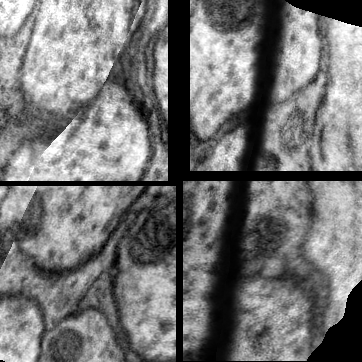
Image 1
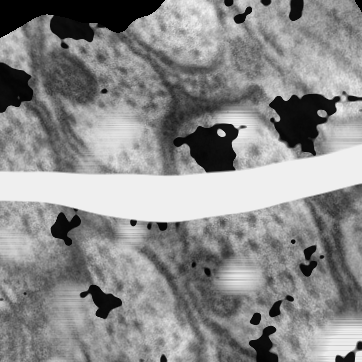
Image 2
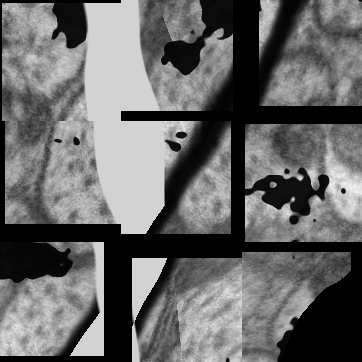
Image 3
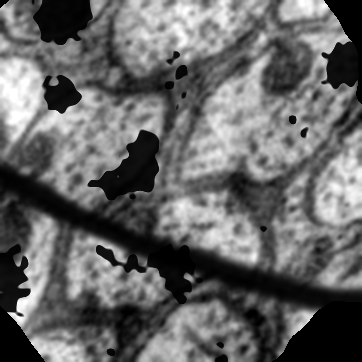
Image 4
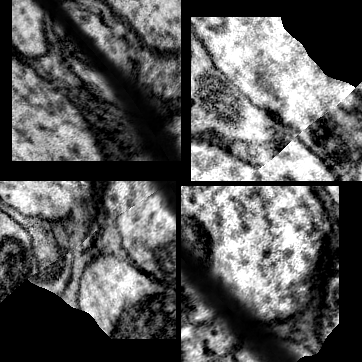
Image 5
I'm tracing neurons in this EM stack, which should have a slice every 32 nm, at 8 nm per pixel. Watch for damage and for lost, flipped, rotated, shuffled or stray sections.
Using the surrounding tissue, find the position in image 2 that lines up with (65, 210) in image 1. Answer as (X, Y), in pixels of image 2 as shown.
(144, 353)

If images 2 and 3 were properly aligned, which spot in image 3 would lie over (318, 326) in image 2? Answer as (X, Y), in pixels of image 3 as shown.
(189, 11)

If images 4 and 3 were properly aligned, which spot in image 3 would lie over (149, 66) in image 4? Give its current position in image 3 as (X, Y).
(237, 270)

